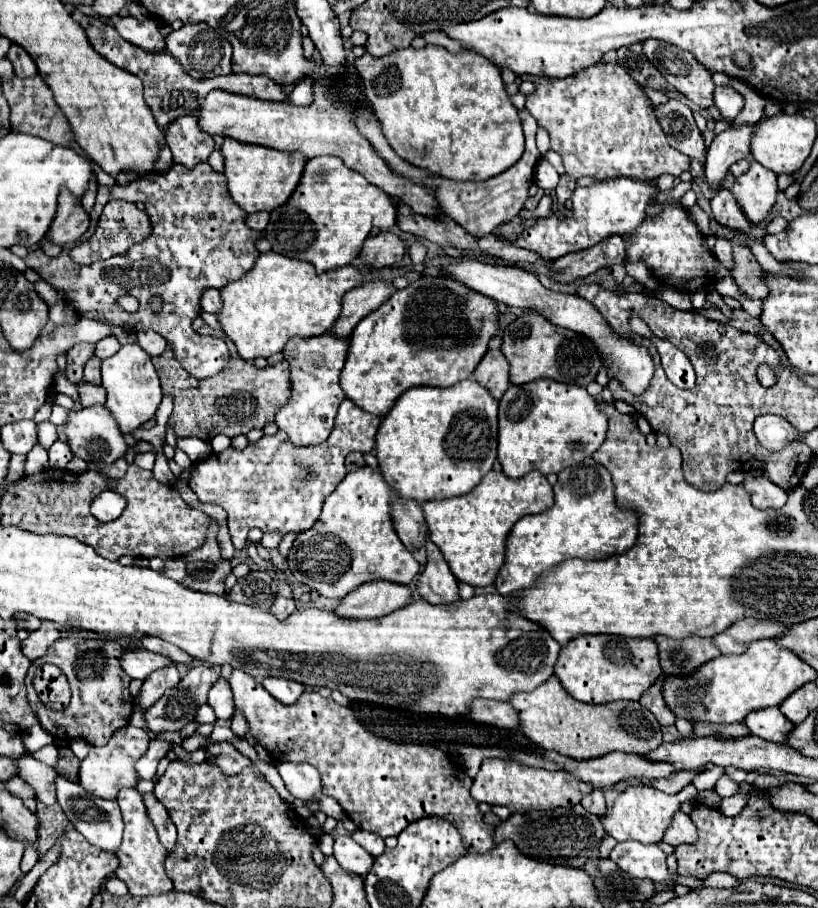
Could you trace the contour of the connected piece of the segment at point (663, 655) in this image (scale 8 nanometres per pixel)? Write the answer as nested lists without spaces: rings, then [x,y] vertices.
[[[664,635],[654,637],[660,647],[660,663],[662,675],[690,675],[708,659],[720,655],[720,649],[712,643],[712,639],[702,637],[686,637],[686,639],[670,639]]]

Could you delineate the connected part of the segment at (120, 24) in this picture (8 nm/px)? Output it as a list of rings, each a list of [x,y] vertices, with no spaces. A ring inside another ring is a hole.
[[[112,17],[112,21],[116,25],[116,31],[128,43],[134,43],[136,47],[140,47],[148,53],[160,53],[160,51],[166,49],[164,37],[162,37],[162,33],[158,31],[158,27],[152,19],[138,21],[138,19],[132,19],[132,17],[126,17],[126,19]]]

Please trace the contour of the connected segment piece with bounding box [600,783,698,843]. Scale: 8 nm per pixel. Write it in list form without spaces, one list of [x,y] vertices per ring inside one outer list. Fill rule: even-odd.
[[[692,783],[673,795],[662,793],[662,791],[648,787],[648,785],[628,787],[622,795],[618,795],[612,811],[606,813],[604,817],[600,817],[600,821],[606,829],[606,833],[612,835],[616,841],[634,839],[634,841],[640,841],[640,843],[660,843],[662,837],[664,837],[664,831],[672,823],[672,815],[676,815],[676,811],[680,809],[682,803],[695,799],[697,795],[698,791]]]

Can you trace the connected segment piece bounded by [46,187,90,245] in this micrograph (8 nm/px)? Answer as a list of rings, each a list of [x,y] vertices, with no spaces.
[[[62,187],[58,195],[58,215],[46,239],[56,245],[74,243],[82,233],[86,233],[88,225],[90,225],[90,215],[88,211],[84,211],[82,201],[76,199],[66,187]]]

